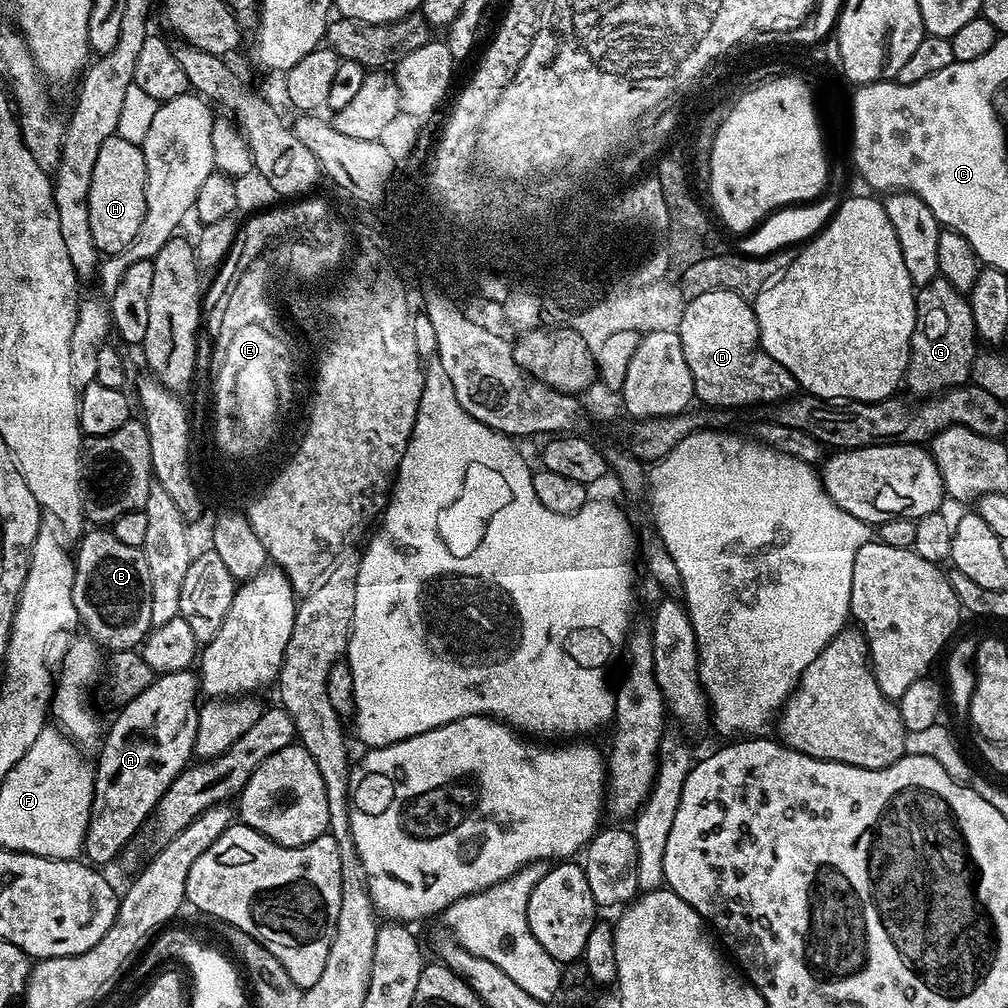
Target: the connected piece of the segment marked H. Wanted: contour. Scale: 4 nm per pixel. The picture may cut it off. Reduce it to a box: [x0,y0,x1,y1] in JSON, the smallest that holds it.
[90,136,146,256]

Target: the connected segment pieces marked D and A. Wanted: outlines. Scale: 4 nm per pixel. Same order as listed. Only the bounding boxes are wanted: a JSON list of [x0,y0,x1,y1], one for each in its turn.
[[678,290,797,410],[82,671,201,865]]

